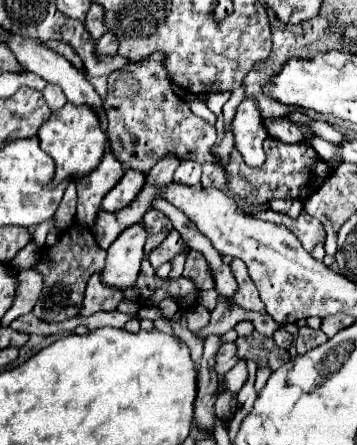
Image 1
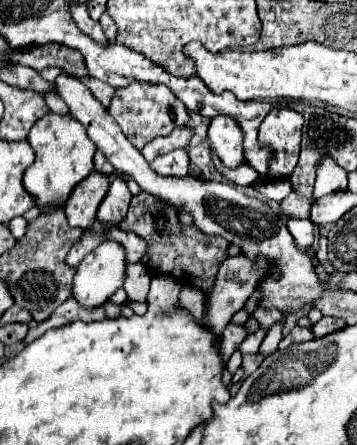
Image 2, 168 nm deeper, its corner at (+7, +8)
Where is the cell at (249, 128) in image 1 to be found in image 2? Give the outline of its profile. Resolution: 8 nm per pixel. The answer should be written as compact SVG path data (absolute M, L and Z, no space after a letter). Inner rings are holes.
M217 116L211 118L209 130L207 130L211 150L219 156L219 160L227 168L237 168L243 164L243 132L237 126L235 120L229 116Z

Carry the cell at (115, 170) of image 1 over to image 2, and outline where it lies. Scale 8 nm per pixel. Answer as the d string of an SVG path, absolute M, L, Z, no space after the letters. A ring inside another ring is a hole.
M91 172L85 182L77 184L77 188L73 190L73 194L69 196L63 208L69 226L83 228L83 230L91 228L97 208L109 190L109 182L111 182L109 176Z

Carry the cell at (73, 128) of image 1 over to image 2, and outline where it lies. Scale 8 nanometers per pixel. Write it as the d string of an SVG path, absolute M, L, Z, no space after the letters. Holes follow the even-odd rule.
M45 114L29 132L27 142L35 150L35 162L25 170L23 188L35 198L35 206L39 210L47 206L63 206L73 192L73 188L85 180L93 170L93 154L95 144L89 140L85 128L73 120L71 116L59 114Z

